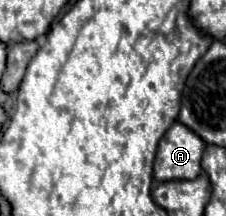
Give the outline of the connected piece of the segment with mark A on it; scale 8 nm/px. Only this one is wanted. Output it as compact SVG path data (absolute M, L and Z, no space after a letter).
M173 122L159 142L155 158L155 180L193 180L201 174L201 156L205 142L189 126Z

